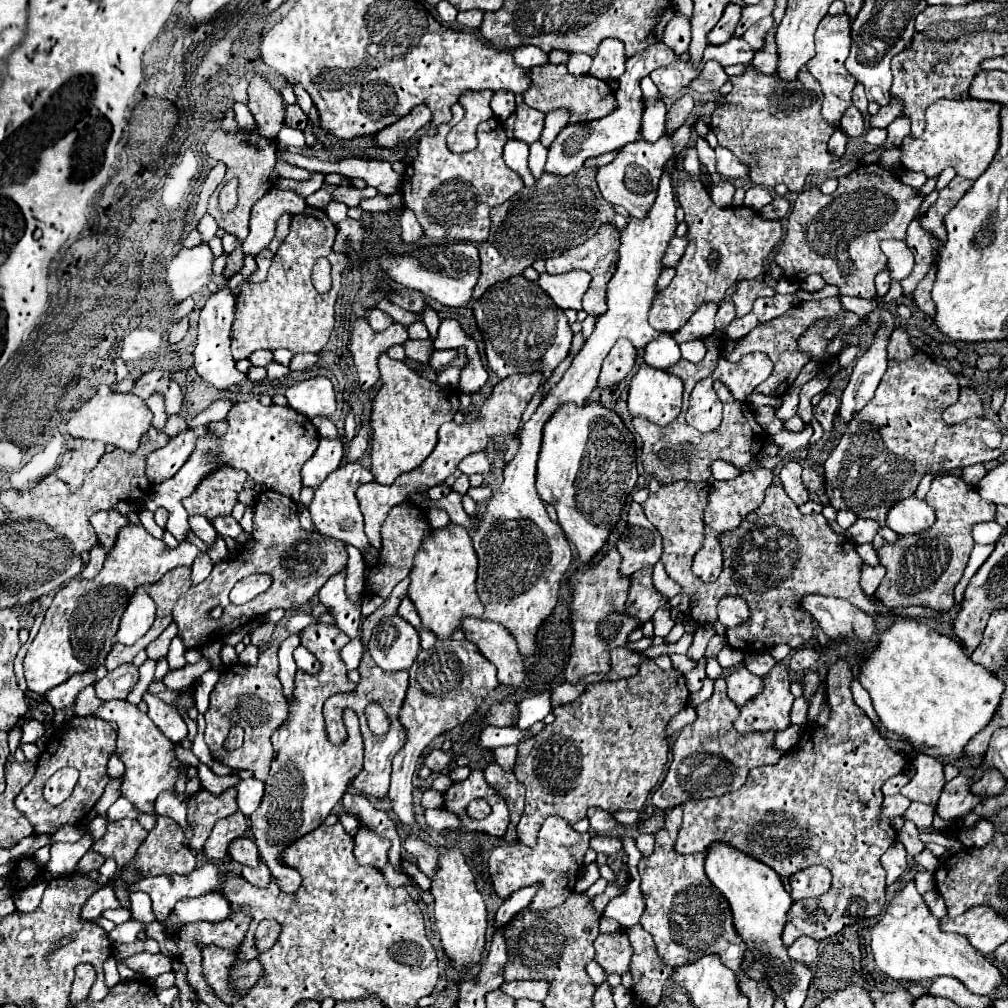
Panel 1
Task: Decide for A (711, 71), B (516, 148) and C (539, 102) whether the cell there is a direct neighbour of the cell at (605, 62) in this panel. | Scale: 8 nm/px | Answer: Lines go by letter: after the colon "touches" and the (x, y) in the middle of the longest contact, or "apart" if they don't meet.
A: apart
B: apart
C: touches (598, 78)

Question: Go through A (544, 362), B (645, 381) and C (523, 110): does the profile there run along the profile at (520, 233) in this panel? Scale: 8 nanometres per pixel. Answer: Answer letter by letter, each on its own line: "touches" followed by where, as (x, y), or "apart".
A: touches (509, 278)
B: apart
C: apart

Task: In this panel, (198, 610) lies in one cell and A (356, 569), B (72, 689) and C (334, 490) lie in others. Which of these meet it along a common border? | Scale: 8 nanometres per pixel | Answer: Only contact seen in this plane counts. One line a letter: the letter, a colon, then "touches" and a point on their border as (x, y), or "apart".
A: touches (348, 557)
B: apart
C: touches (331, 538)

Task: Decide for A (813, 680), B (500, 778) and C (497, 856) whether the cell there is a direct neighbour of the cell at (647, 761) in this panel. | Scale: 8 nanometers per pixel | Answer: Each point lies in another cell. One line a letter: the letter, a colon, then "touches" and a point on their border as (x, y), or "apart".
A: apart
B: touches (523, 807)
C: touches (541, 825)

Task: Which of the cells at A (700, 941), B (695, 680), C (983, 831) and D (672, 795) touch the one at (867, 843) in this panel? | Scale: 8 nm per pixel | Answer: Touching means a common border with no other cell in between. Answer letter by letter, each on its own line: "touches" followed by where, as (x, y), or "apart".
A: touches (676, 838)
B: apart
C: apart
D: touches (739, 787)

